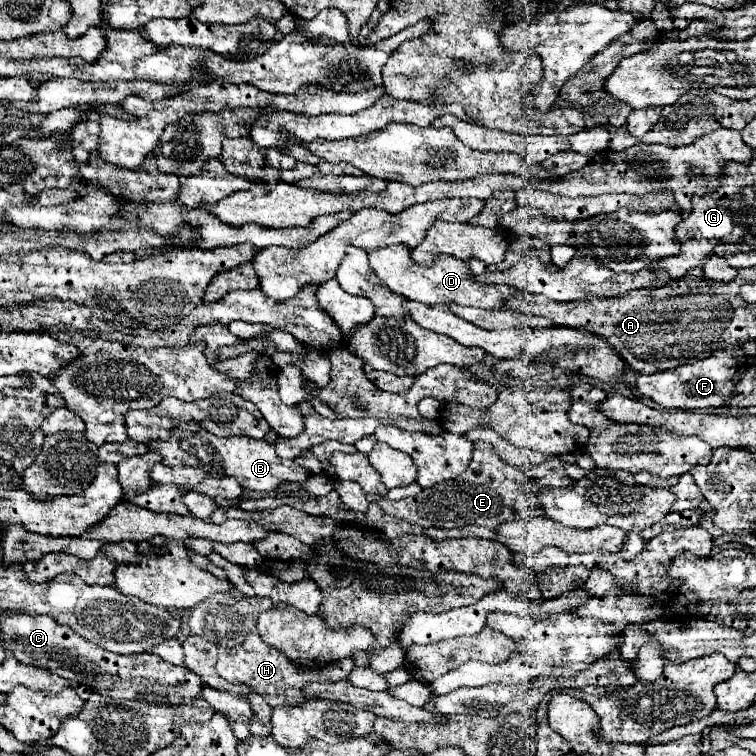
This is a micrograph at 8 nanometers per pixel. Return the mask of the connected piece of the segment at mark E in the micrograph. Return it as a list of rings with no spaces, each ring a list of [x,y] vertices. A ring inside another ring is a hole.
[[[474,442],[474,458],[468,470],[458,478],[430,486],[420,494],[404,500],[391,501],[385,497],[378,497],[378,504],[389,515],[426,528],[428,526],[456,528],[466,524],[494,528],[494,524],[506,520],[540,516],[542,512],[538,510],[538,498],[536,498],[538,488],[556,488],[562,484],[572,484],[572,480],[568,478],[560,458],[552,458],[552,464],[510,468],[494,454],[494,450],[486,442]]]

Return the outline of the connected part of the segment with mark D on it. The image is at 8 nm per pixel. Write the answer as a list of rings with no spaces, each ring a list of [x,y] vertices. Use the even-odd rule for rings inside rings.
[[[392,244],[378,250],[368,250],[368,260],[372,272],[378,276],[380,284],[386,286],[390,292],[404,296],[408,300],[416,300],[422,304],[448,304],[458,302],[466,306],[478,306],[478,308],[492,308],[498,310],[504,306],[504,300],[514,296],[518,290],[504,286],[504,284],[480,284],[472,278],[472,270],[464,260],[458,260],[454,256],[434,256],[432,266],[424,266],[412,260],[412,250],[404,244]]]

